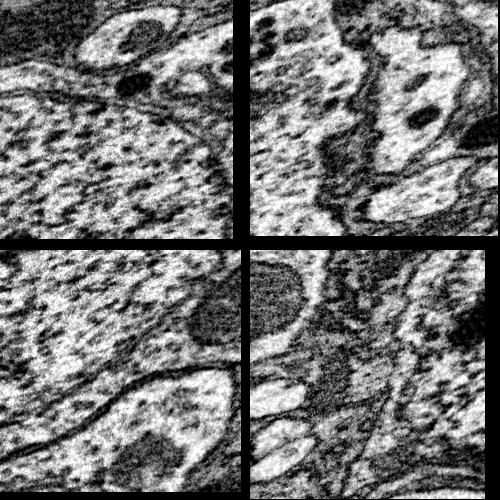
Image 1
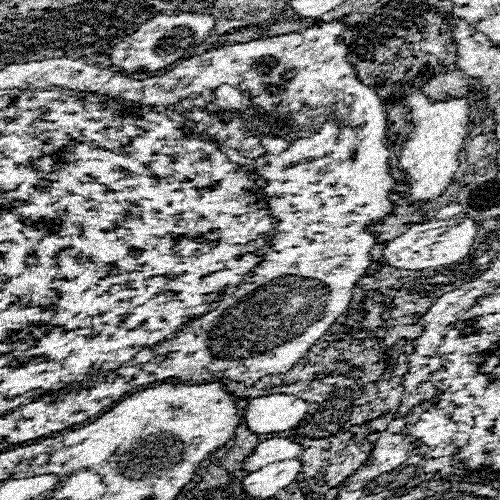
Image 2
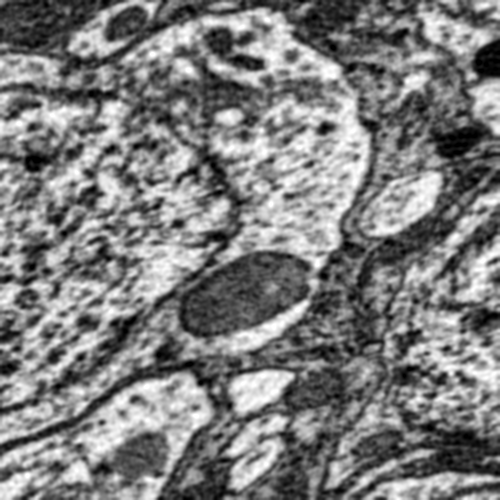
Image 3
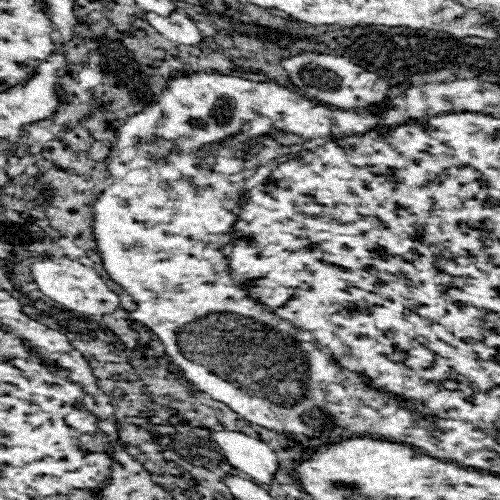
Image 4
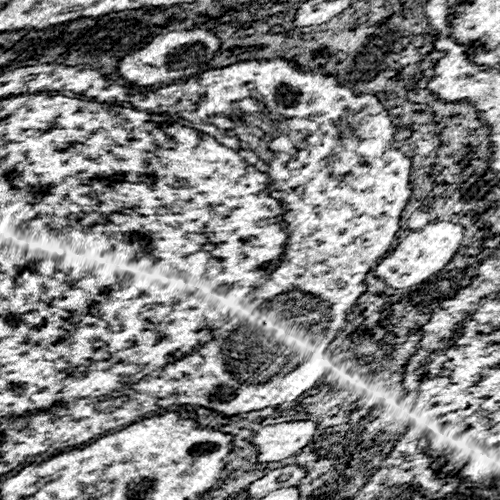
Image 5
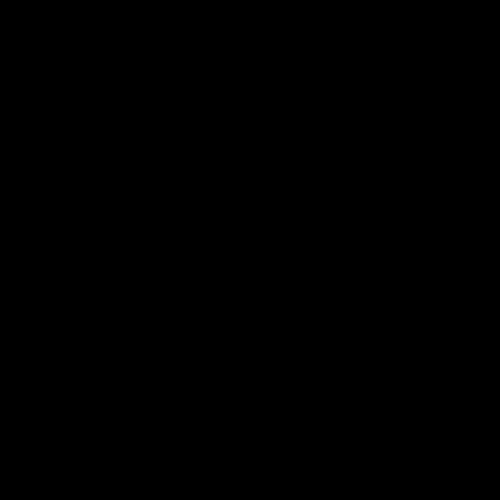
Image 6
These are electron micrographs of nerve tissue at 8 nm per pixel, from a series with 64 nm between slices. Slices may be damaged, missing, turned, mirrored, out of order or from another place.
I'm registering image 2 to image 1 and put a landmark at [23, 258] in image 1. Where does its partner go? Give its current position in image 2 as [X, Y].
[44, 239]

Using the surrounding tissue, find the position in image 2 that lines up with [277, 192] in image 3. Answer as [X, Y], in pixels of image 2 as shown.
[308, 218]

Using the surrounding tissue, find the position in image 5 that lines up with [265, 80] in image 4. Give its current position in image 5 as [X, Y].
[240, 54]

